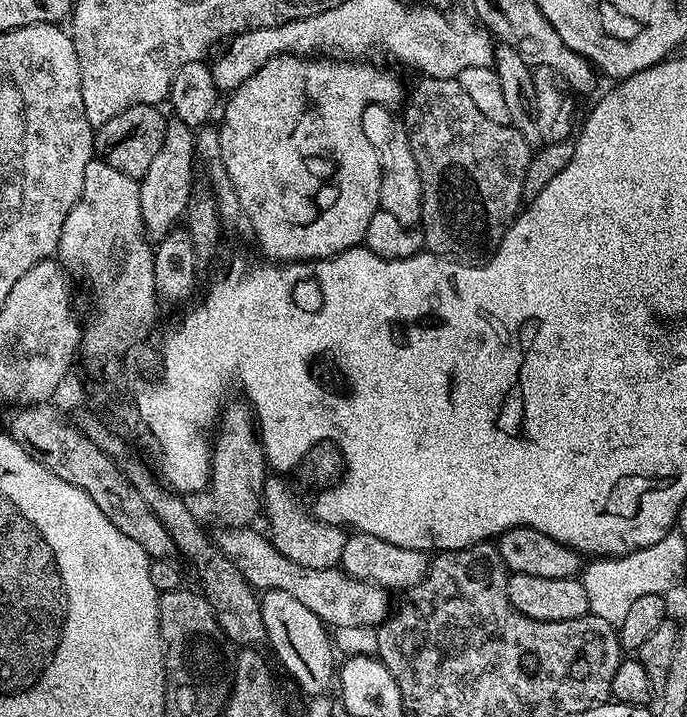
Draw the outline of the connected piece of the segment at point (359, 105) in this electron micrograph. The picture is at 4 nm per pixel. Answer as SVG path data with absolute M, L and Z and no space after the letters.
M283 55L274 57L266 62L250 78L246 78L238 85L227 98L228 105L224 108L224 121L218 124L220 134L220 158L230 174L230 182L236 187L238 198L246 210L246 214L252 223L254 240L260 243L260 248L265 252L267 259L272 262L295 262L298 260L326 260L337 256L339 252L345 252L351 248L359 248L364 243L366 226L370 226L370 218L381 211L380 187L380 159L370 146L370 138L366 138L362 130L362 110L371 104L386 104L396 106L405 99L406 87L392 72L384 68L375 68L370 62L353 62L351 59L340 58L334 63L328 58L305 58L303 56Z

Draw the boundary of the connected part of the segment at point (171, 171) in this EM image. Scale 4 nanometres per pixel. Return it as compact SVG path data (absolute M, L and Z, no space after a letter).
M169 119L166 126L166 138L162 140L162 150L158 150L154 162L150 162L150 170L146 170L146 174L138 180L138 184L141 184L138 198L142 202L142 227L148 233L149 241L159 242L181 223L191 200L194 185L192 160L196 159L194 129L178 119Z

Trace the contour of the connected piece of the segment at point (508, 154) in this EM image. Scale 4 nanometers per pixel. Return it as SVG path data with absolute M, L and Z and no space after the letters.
M430 77L421 79L420 82L421 84L413 92L411 89L407 93L402 119L406 134L410 138L410 150L414 150L414 162L418 162L418 174L422 178L422 214L418 228L424 238L424 247L436 256L446 256L449 260L459 260L461 264L487 262L498 250L508 227L513 224L522 211L526 166L530 166L533 149L526 142L526 138L522 138L522 134L518 134L518 130L513 128L511 124L490 122L490 118L486 118L486 114L482 114L482 110L478 110L478 106L474 106L474 102L466 95L466 90L462 90L459 79L447 80L446 78Z

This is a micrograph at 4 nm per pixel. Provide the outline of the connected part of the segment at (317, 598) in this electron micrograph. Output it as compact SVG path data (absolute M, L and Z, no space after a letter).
M249 526L246 528L233 528L231 530L220 530L220 533L215 533L214 539L216 541L216 547L219 548L220 552L223 553L224 556L230 558L232 562L234 562L234 566L237 566L238 570L241 570L243 577L246 578L248 582L252 585L253 588L257 590L280 590L286 594L288 594L288 598L293 601L296 600L302 603L302 606L309 607L310 610L314 611L314 614L317 618L319 618L323 623L330 627L331 629L341 628L342 626L366 626L366 627L377 627L381 621L388 618L390 614L390 609L392 606L392 601L390 602L388 596L390 596L389 591L387 589L381 588L381 586L373 584L371 581L363 581L356 580L352 577L349 577L343 569L339 567L335 568L323 568L322 570L310 570L309 568L303 568L302 566L298 566L297 563L290 562L282 553L277 550L276 547L272 545L271 539L263 531L255 532L255 527Z

